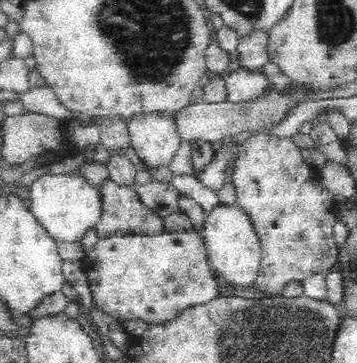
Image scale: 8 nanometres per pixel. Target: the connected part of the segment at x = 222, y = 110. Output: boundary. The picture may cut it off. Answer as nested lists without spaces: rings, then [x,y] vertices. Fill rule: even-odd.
[[[291,81],[291,85],[287,88],[278,88],[274,84],[270,83],[269,87],[265,88],[257,97],[251,98],[249,101],[238,101],[238,102],[233,102],[233,101],[223,101],[221,103],[199,103],[199,104],[194,104],[194,105],[187,105],[185,106],[182,110],[179,110],[176,115],[177,115],[177,129],[179,130],[179,134],[181,134],[181,137],[185,139],[189,139],[191,141],[193,138],[205,138],[205,140],[211,140],[217,141],[221,140],[223,137],[226,135],[235,135],[238,133],[241,133],[243,131],[252,131],[252,130],[257,130],[260,127],[265,127],[265,128],[271,128],[272,126],[275,126],[278,124],[280,121],[283,121],[283,119],[287,119],[289,117],[289,113],[299,105],[299,103],[305,103],[305,101],[309,101],[309,99],[317,99],[317,92],[319,89],[316,87],[308,87],[308,85],[313,85],[313,84],[308,84],[308,83],[302,83],[301,81]]]

